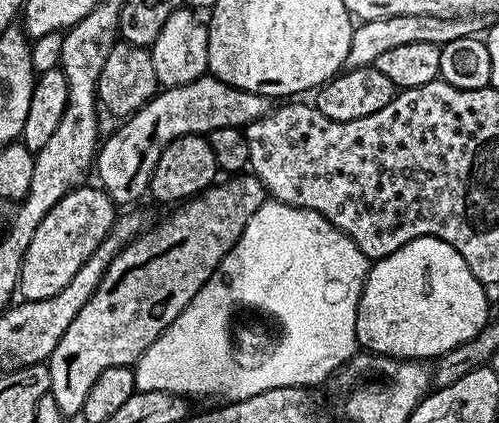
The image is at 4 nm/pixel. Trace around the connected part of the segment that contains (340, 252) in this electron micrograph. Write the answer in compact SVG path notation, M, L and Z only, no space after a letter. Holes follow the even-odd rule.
M276 199L266 203L248 218L244 234L232 246L232 250L220 262L220 266L208 278L208 282L192 298L192 302L170 323L148 346L148 350L133 365L134 387L137 391L164 390L174 396L195 398L194 396L218 396L223 401L252 398L252 394L264 394L264 390L277 388L310 388L321 380L335 375L359 351L356 338L356 314L362 293L362 283L370 273L371 261L366 255L328 218L316 210L297 208L281 204ZM234 304L258 304L274 312L286 327L286 340L274 356L262 360L255 368L240 366L230 357L230 344L226 344L226 315Z

